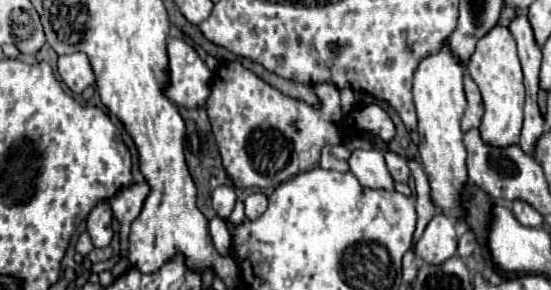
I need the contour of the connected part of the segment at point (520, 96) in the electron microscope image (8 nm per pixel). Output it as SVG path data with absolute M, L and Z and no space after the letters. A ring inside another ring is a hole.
M494 26L478 44L470 58L468 72L476 82L482 100L484 100L484 116L480 124L480 136L490 146L514 146L520 138L522 130L522 108L524 108L524 84L520 60L516 54L516 42L508 28Z

